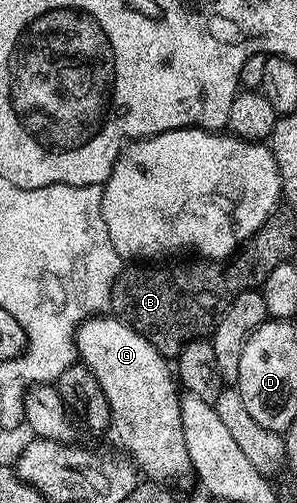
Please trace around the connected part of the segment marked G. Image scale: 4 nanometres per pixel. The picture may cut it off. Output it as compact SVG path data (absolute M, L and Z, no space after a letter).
M115 317L85 319L76 328L74 338L79 362L94 373L110 405L111 434L116 434L117 441L125 447L123 450L130 456L133 464L142 471L144 467L143 474L147 478L169 485L175 485L179 479L184 479L187 475L191 476L193 470L190 453L186 449L186 437L182 437L178 383L169 360L160 354L160 350L149 339L142 337L142 333L138 333L128 323Z

